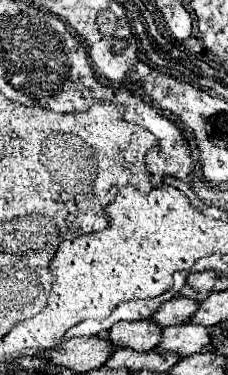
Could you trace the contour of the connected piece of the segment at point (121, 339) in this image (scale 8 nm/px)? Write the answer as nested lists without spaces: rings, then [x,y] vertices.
[[[135,320],[135,322],[117,322],[109,334],[109,342],[117,348],[131,348],[131,350],[153,350],[157,340],[161,338],[161,328],[151,320]]]

